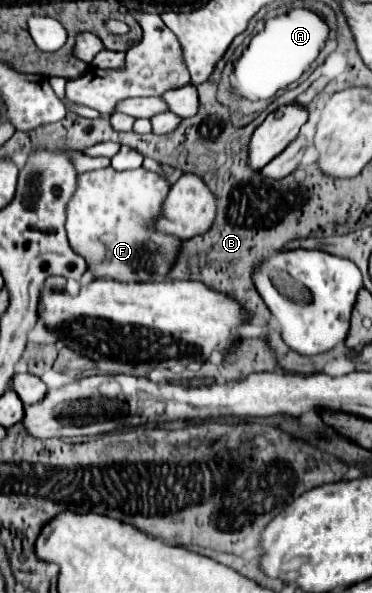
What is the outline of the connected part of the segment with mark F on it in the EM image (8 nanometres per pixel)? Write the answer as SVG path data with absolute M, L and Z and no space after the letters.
M112 166L104 170L92 170L80 174L78 190L74 192L68 204L68 220L66 232L72 250L82 256L88 264L92 278L112 278L118 282L154 282L154 280L168 280L176 258L180 256L180 248L184 244L182 238L160 232L156 224L156 216L162 216L162 204L170 192L172 184L164 180L164 176L156 172L148 172L144 168L116 172Z

